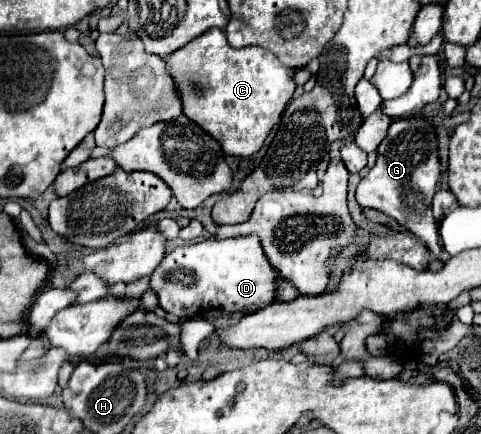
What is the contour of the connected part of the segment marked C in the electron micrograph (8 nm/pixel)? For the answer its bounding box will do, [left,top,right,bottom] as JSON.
[164,29,296,155]

